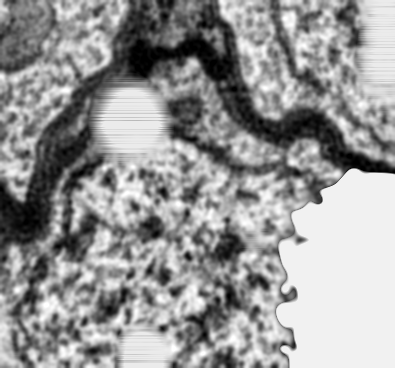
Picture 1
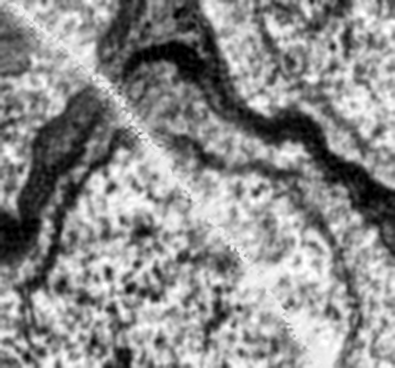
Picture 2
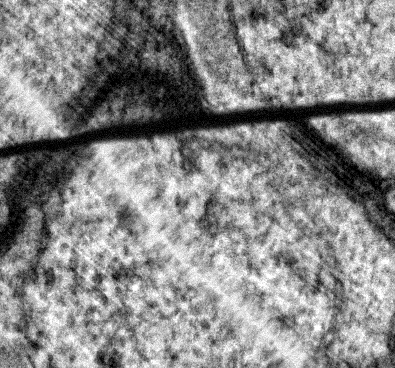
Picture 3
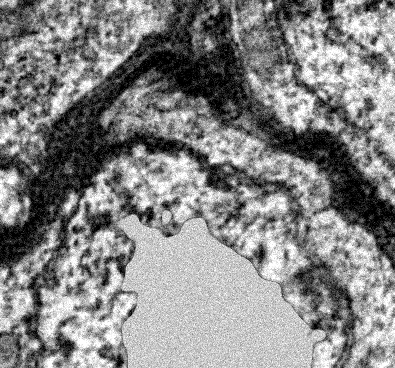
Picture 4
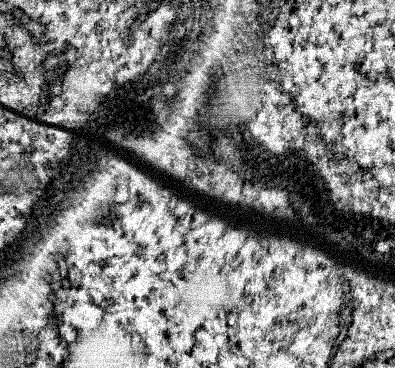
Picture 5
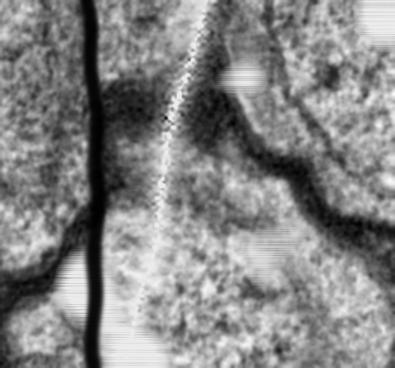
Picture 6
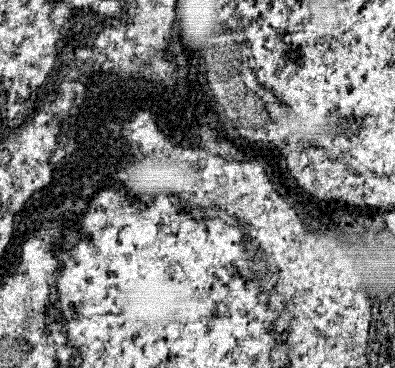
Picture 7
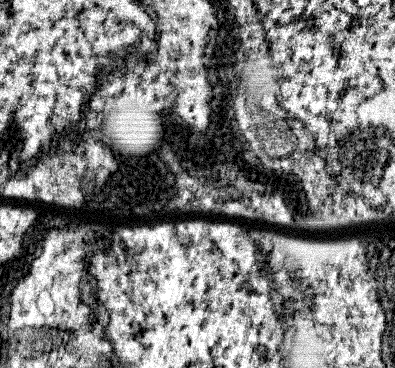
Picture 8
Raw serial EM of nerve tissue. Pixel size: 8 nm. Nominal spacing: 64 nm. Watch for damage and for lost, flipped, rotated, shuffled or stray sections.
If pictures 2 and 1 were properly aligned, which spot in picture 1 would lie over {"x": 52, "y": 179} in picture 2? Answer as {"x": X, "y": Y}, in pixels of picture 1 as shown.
{"x": 60, "y": 176}

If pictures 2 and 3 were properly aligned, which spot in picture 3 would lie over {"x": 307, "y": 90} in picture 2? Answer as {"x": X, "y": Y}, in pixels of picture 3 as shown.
{"x": 286, "y": 101}

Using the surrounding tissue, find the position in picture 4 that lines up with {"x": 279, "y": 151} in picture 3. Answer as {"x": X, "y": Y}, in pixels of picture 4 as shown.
{"x": 317, "y": 178}

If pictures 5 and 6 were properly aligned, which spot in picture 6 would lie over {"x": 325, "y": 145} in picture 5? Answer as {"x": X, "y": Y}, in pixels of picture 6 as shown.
{"x": 330, "y": 145}

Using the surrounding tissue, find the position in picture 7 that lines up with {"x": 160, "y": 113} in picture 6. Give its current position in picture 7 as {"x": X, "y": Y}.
{"x": 136, "y": 88}

